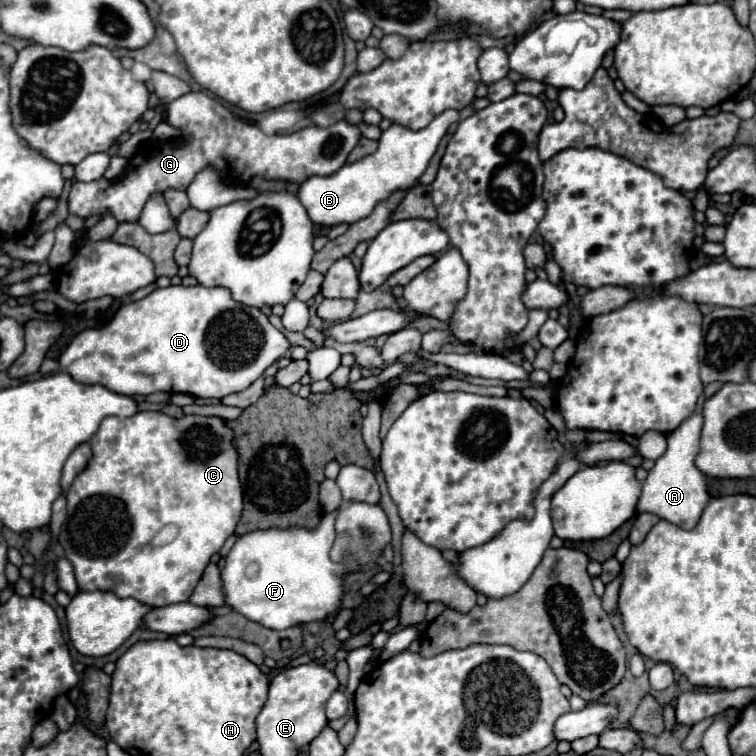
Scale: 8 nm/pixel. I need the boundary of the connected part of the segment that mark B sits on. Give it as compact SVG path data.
M455 109L443 111L437 115L425 129L413 131L399 123L393 123L387 131L383 131L379 139L379 149L373 155L367 155L355 163L343 165L337 173L329 177L311 177L299 187L299 201L307 209L309 217L317 225L339 225L339 223L355 223L375 209L379 201L385 201L395 191L407 191L415 187L425 173L439 141L447 133L451 123L459 121L459 113Z

